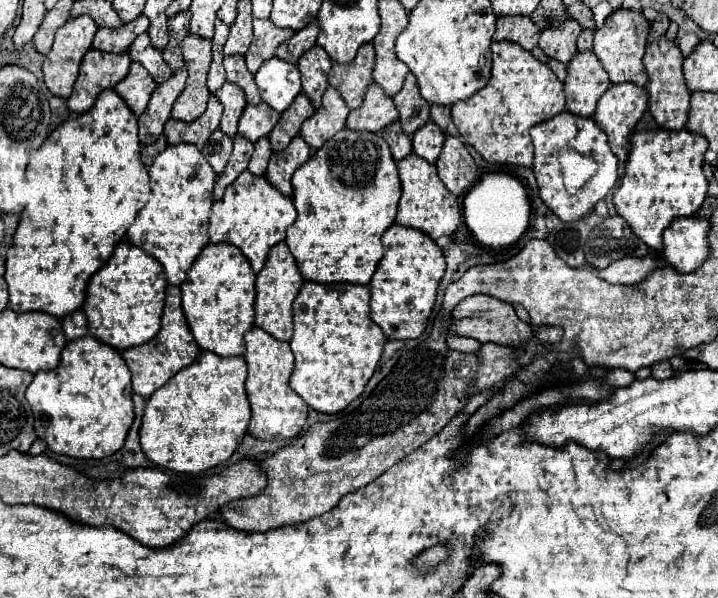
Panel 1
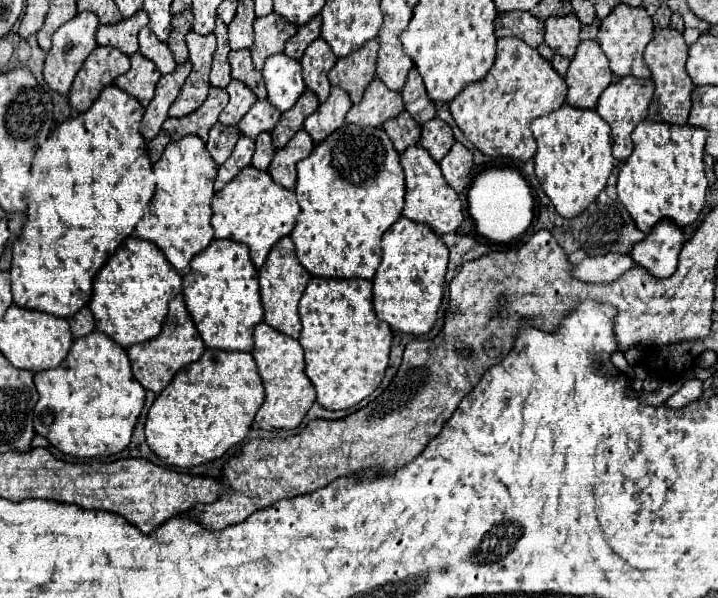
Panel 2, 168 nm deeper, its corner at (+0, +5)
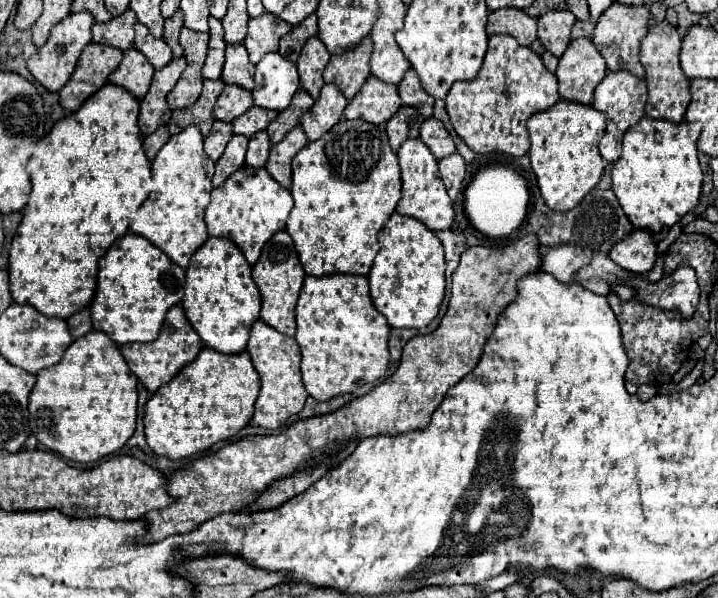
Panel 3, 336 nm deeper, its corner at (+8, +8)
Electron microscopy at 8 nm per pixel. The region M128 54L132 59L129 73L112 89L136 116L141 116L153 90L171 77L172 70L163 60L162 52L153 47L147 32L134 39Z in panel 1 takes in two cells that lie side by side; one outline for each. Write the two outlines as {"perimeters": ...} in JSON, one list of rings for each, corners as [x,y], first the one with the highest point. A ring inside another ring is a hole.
{"perimeters":[[[[147,32],[134,39],[129,46],[128,54],[132,62],[140,63],[147,69],[155,83],[164,83],[171,77],[171,68],[163,60],[162,52],[153,47]]],[[[132,62],[129,73],[112,89],[119,94],[136,116],[141,116],[157,85],[158,83],[155,83],[145,67],[140,63]]]]}

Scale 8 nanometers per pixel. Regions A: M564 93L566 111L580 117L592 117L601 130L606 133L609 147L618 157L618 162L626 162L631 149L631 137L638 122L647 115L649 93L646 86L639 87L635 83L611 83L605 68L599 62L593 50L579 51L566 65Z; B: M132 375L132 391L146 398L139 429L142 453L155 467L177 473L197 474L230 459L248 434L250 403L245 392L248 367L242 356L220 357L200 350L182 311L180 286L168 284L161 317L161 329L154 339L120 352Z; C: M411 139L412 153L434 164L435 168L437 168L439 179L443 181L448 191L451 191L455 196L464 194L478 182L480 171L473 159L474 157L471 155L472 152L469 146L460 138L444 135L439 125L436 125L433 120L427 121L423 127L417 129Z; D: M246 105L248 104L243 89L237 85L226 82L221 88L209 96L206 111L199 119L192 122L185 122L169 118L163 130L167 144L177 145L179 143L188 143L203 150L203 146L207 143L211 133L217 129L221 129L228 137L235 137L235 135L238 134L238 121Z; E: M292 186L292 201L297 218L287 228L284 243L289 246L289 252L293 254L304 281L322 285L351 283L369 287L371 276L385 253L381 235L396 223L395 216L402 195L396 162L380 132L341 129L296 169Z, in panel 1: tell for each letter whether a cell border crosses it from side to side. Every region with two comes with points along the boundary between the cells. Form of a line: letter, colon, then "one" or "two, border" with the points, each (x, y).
A: two, border (611, 83), (598, 98), (593, 117)
B: two, border (200, 350), (198, 355), (189, 364), (183, 366), (146, 398)
C: two, border (446, 136), (440, 150), (434, 164)
D: two, border (213, 94), (222, 107), (219, 128)
E: one

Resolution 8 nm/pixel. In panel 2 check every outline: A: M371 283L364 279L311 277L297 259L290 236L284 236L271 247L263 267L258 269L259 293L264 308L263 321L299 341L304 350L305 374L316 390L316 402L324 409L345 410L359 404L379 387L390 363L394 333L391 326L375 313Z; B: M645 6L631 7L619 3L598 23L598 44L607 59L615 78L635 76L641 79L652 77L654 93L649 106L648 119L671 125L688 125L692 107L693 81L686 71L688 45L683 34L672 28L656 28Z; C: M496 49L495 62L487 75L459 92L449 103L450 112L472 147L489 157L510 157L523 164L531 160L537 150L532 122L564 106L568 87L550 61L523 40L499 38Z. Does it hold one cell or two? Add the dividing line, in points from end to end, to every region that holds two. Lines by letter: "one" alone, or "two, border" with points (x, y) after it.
A: two, border (311, 277), (297, 305), (301, 324), (298, 339)
B: two, border (654, 29), (652, 37), (645, 46), (643, 57), (643, 61), (652, 76)
C: one

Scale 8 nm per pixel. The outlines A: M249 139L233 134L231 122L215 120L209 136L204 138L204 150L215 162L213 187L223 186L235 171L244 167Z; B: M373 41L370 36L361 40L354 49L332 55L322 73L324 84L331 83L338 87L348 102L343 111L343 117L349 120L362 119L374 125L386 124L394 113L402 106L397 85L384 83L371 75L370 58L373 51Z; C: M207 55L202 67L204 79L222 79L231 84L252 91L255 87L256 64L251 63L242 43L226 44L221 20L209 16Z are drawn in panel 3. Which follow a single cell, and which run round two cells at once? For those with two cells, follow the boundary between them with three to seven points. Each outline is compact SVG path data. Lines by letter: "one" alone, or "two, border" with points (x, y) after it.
A: two, border (234, 134), (226, 143), (216, 162)
B: two, border (371, 75), (359, 88), (348, 100)
C: two, border (227, 44), (224, 48), (222, 78)

